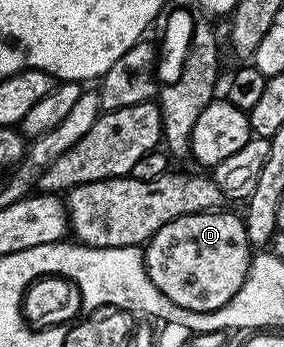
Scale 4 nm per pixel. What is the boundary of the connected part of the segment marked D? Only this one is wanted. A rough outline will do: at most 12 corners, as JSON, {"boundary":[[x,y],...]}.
{"boundary":[[240,214],[167,221],[143,258],[175,305],[223,309],[249,272]]}

